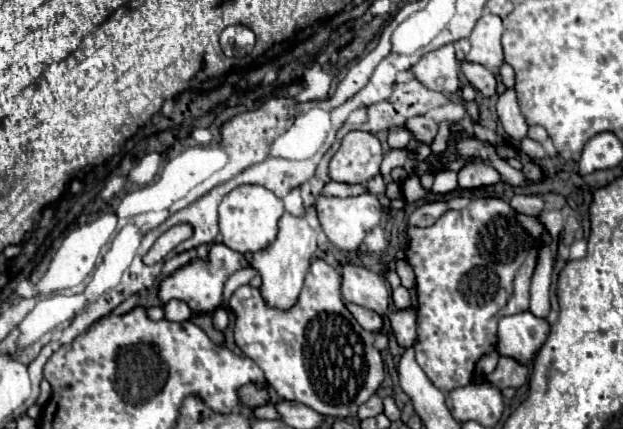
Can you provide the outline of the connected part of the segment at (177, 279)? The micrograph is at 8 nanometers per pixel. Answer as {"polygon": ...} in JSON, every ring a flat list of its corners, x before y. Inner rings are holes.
{"polygon":[[215,242,215,244,209,248,207,258,195,258,195,260,191,260,189,264,177,268,177,270,175,270,173,274,169,274,167,278,163,278,163,280,159,282,159,292,157,292,157,296,159,296,161,302,169,302,169,300,173,300,173,298,175,298,175,300,181,300,181,302,185,302,193,312,211,312,211,310,215,310,215,308,219,308,219,306,225,306,225,302,223,302,223,286,225,286,227,278,229,278,233,272,237,272,237,270,241,270,241,268,247,268,247,266,251,266,251,264,247,262,247,258,245,258,243,254,239,254,239,252,231,250,231,248,227,248,227,246,221,244,221,242]]}

